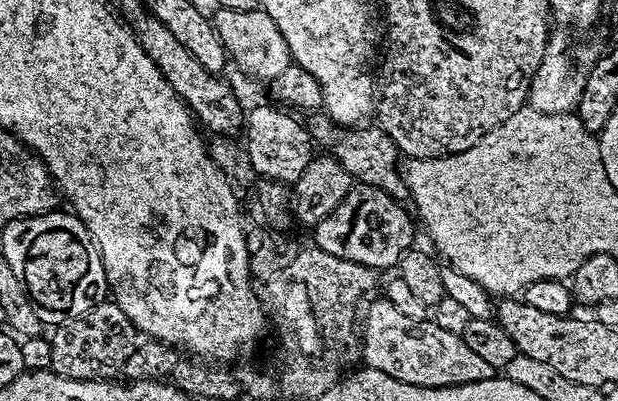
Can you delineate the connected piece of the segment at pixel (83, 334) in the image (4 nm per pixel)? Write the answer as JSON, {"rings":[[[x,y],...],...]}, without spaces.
{"rings":[[[110,306],[110,311],[94,309],[76,317],[66,318],[52,328],[53,340],[49,343],[48,366],[57,375],[75,381],[109,381],[120,372],[131,350],[131,325],[123,312]]]}

